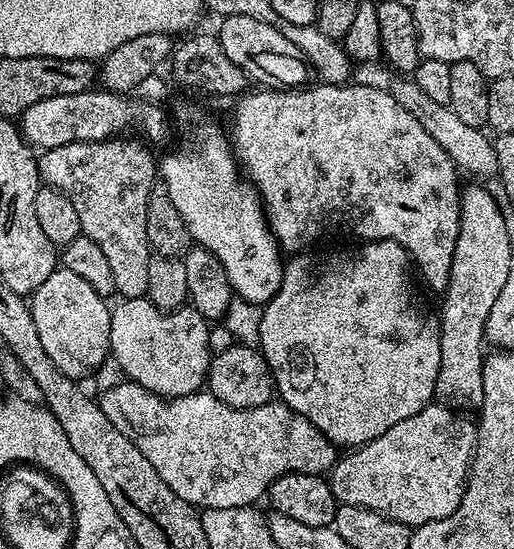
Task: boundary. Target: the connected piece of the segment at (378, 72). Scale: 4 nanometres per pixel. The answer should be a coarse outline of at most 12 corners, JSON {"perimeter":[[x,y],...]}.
{"perimeter":[[358,62],[359,86],[388,92],[454,161],[478,178],[498,174],[485,129],[438,106],[413,77]]}

